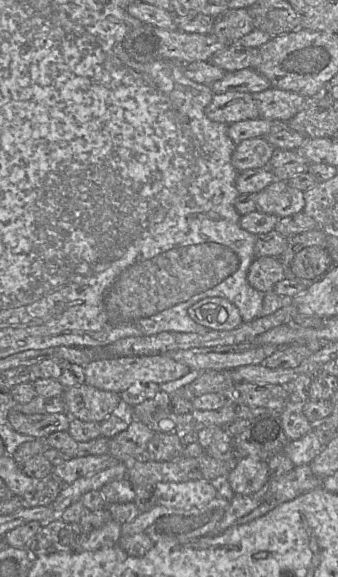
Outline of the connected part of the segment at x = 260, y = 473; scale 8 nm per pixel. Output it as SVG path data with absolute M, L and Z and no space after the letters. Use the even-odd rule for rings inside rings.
M250 457L237 459L228 475L234 494L251 495L259 491L270 479L267 461Z

